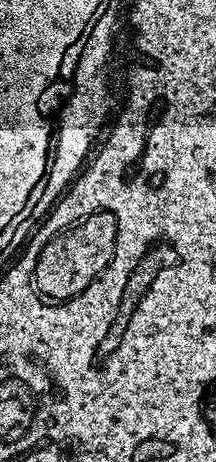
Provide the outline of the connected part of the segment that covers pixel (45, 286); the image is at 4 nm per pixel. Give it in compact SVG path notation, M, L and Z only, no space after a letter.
M96 210L73 224L56 225L48 230L47 237L38 238L40 249L33 267L33 283L44 298L64 301L91 285L112 261L116 250L116 217L111 212Z

